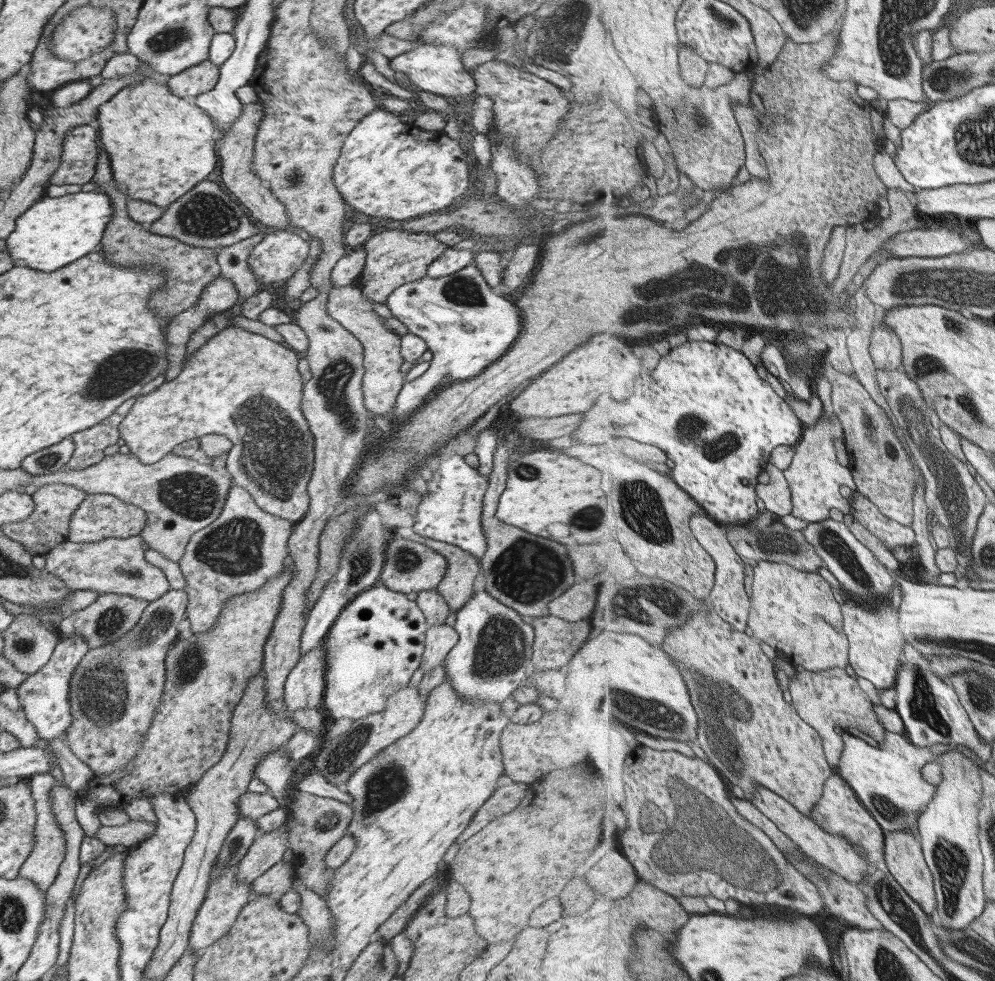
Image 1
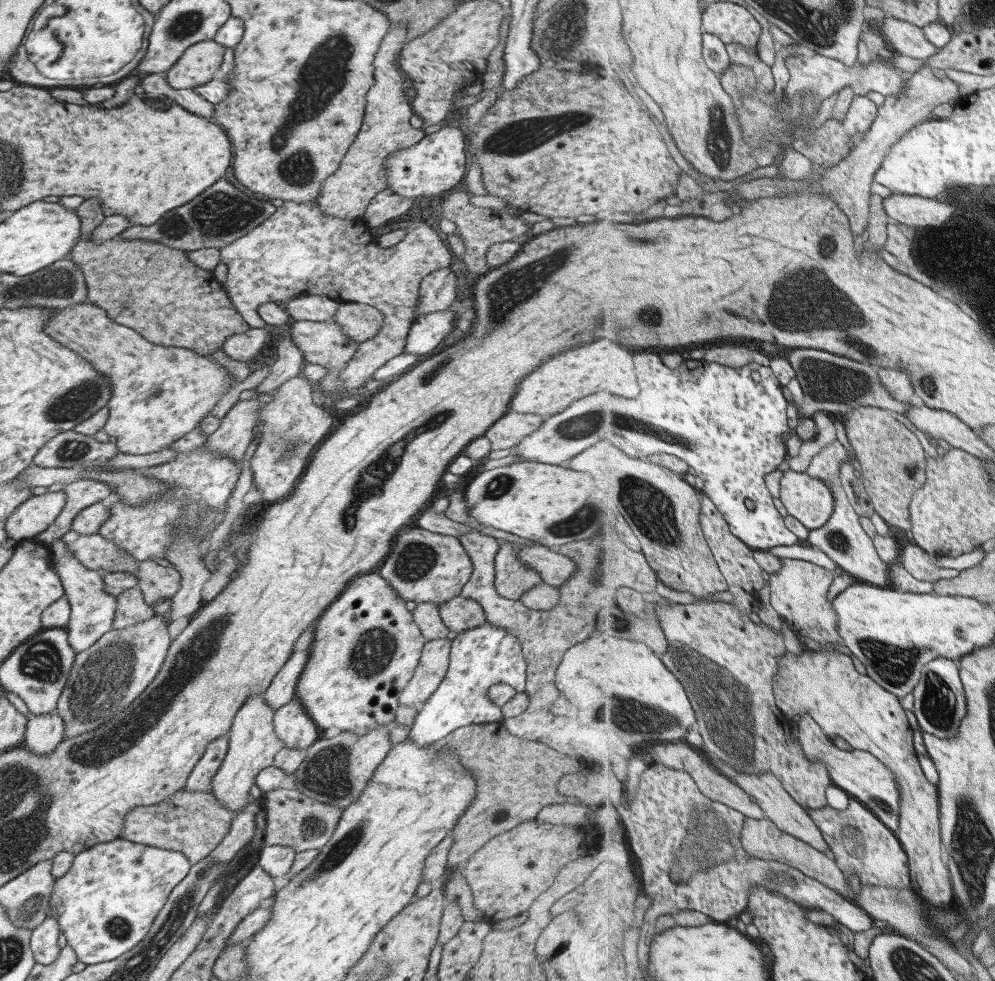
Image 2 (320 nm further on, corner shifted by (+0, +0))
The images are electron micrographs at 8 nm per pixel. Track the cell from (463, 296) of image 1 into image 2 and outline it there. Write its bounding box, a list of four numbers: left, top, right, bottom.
[403,308,458,356]

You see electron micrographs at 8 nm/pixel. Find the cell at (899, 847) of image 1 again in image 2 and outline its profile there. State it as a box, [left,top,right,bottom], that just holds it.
[776,650,955,906]

